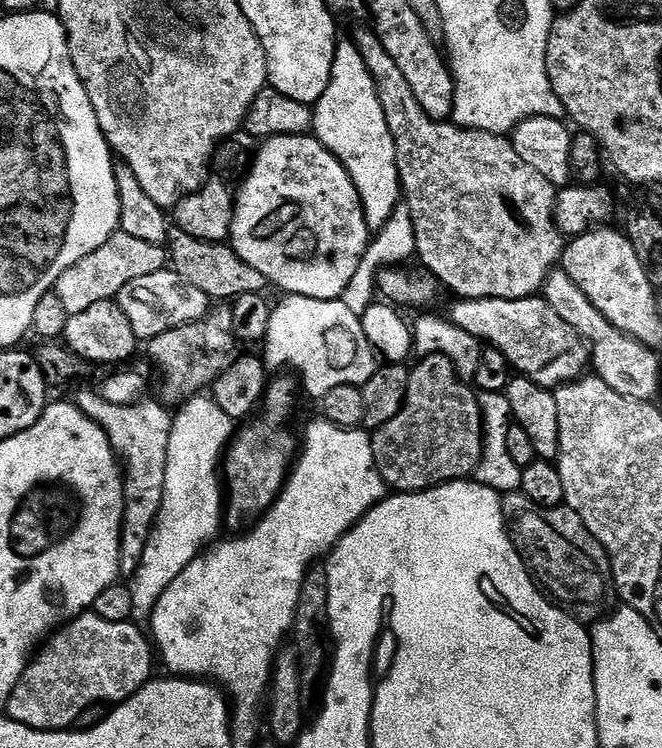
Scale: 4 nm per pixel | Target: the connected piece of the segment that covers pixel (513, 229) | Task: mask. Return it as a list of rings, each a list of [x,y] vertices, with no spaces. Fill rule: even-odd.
[[[366,26],[358,29],[356,36],[354,35],[354,43],[374,78],[378,98],[382,102],[382,110],[386,114],[386,126],[390,126],[390,134],[396,143],[396,165],[400,175],[400,187],[403,199],[406,201],[413,218],[414,238],[417,239],[415,255],[424,263],[421,265],[431,272],[447,291],[449,288],[454,294],[453,297],[456,298],[466,300],[485,300],[486,298],[527,300],[535,297],[543,289],[551,272],[561,263],[566,247],[566,237],[562,235],[556,225],[556,194],[558,188],[548,182],[542,174],[538,174],[529,163],[525,163],[525,160],[521,159],[521,155],[517,153],[508,136],[499,136],[493,132],[483,132],[473,128],[459,128],[458,125],[443,120],[431,120],[426,114],[426,110],[422,110],[422,106],[418,106],[418,98],[414,98],[414,90],[410,90],[398,62],[394,62],[394,58],[390,58],[390,54],[386,54],[386,50],[379,38],[376,37],[375,31]]]

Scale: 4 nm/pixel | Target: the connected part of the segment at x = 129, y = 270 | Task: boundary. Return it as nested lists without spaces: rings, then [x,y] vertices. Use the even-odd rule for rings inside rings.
[[[117,230],[94,254],[86,254],[70,270],[66,270],[58,278],[55,294],[65,306],[68,316],[82,314],[82,310],[90,310],[98,302],[116,300],[120,295],[122,286],[134,282],[134,278],[146,278],[146,274],[158,274],[165,271],[169,263],[167,251],[159,244],[142,242],[142,238],[134,238],[134,234],[126,234]]]

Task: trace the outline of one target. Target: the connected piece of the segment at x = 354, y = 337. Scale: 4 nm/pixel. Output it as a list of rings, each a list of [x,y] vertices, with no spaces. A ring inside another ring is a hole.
[[[285,295],[280,305],[273,307],[269,314],[269,328],[262,339],[262,359],[269,369],[292,367],[300,375],[299,383],[316,399],[323,401],[330,390],[338,390],[338,386],[354,386],[359,388],[375,374],[378,367],[376,351],[370,346],[366,334],[362,330],[362,322],[341,299],[319,300],[305,296]]]

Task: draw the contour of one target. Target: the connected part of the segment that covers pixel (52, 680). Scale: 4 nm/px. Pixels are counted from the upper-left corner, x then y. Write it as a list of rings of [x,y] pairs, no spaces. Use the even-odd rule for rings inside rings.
[[[90,610],[82,613],[81,616],[77,616],[74,620],[69,620],[67,624],[53,632],[47,643],[33,655],[27,670],[24,671],[22,678],[18,682],[18,686],[14,686],[14,694],[10,694],[6,709],[7,719],[18,722],[22,726],[30,726],[34,730],[42,730],[43,732],[63,732],[71,729],[73,725],[75,725],[78,714],[82,714],[82,710],[86,710],[90,706],[94,706],[95,704],[115,706],[123,701],[129,700],[142,685],[147,684],[154,676],[154,672],[152,672],[152,660],[154,664],[153,645],[150,643],[149,637],[145,635],[145,633],[143,636],[135,627],[139,628],[132,622],[126,624],[122,622],[106,622],[106,618],[98,618]]]

